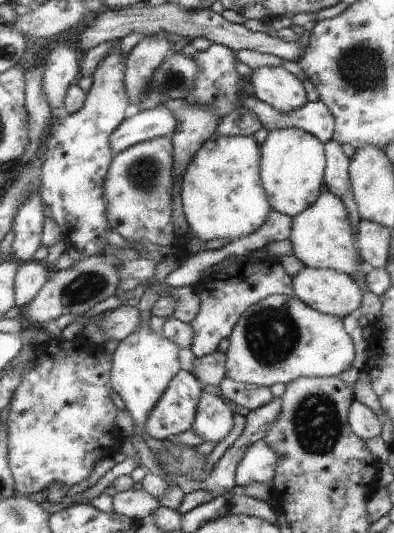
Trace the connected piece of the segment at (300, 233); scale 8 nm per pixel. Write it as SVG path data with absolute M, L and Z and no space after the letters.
M323 192L311 208L293 217L293 228L289 238L293 255L311 268L327 268L335 272L343 272L351 277L359 288L365 288L365 274L372 269L367 266L358 253L357 241L351 234L351 224L347 218L347 210L334 193Z

